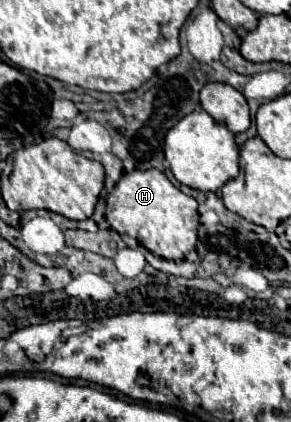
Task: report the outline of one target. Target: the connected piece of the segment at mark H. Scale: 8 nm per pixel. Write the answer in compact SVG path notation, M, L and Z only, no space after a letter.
M160 170L126 172L114 190L106 196L106 220L118 234L136 238L146 250L166 260L180 260L196 246L198 204L192 196L180 192Z

